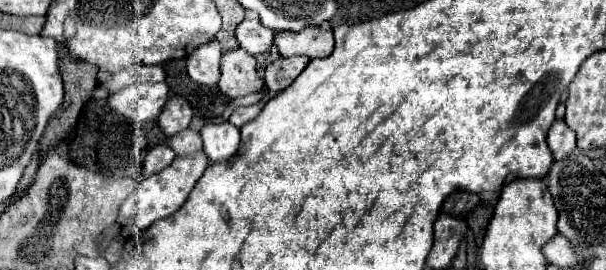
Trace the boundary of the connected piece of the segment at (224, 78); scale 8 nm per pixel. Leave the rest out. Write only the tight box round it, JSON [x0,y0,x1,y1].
[219,49,265,99]

